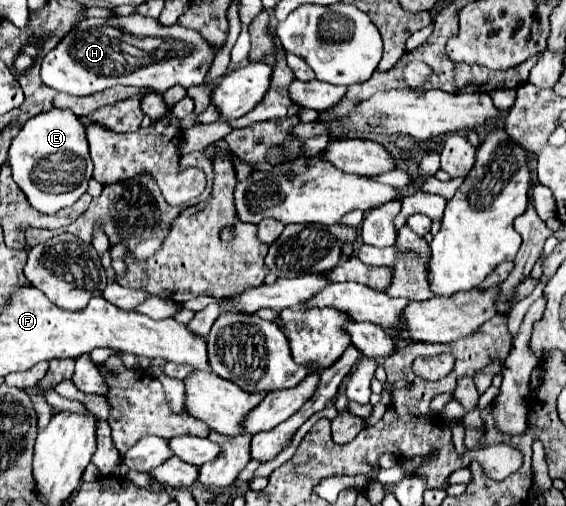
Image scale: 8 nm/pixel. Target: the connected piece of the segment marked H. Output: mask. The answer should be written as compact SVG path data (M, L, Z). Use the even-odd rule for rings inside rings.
M117 16L113 20L87 18L77 24L77 28L63 38L41 64L41 80L45 86L65 92L71 96L89 96L113 86L137 86L153 88L155 92L165 92L171 86L197 86L205 80L217 48L207 44L207 40L191 28L181 24L161 26L159 20L149 16ZM131 38L161 38L163 40L163 62L155 62L155 54L141 52L127 42Z

